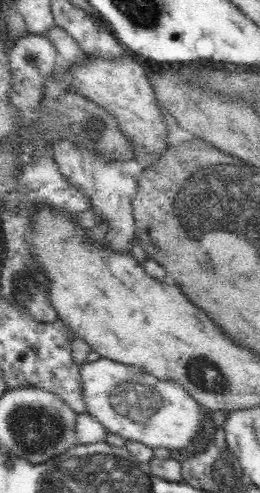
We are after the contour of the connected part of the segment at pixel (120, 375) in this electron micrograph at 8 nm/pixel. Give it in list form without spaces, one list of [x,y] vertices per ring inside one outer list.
[[[104,357],[92,363],[84,363],[80,377],[87,413],[97,419],[106,431],[121,435],[125,440],[139,441],[151,448],[165,447],[170,451],[177,449],[184,452],[192,446],[198,435],[202,436],[204,433],[204,408],[180,384],[161,380],[150,381],[148,375],[142,373],[142,369],[128,367]]]

